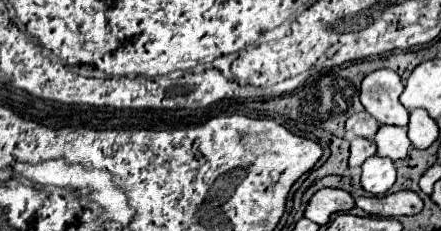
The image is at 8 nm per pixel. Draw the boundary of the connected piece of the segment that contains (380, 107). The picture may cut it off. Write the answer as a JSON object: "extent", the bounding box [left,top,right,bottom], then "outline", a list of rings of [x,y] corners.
{"extent":[361,69,409,127],"outline":[[[377,69],[361,83],[361,103],[381,125],[407,127],[409,111],[399,103],[401,77],[393,69]]]}

